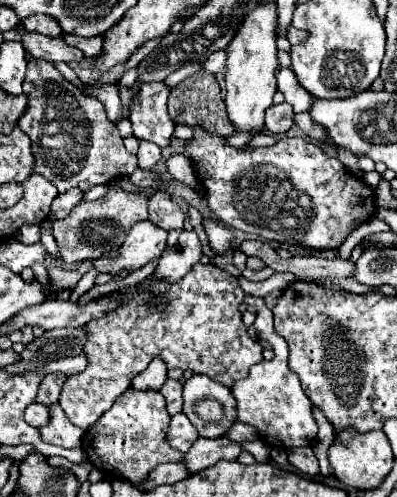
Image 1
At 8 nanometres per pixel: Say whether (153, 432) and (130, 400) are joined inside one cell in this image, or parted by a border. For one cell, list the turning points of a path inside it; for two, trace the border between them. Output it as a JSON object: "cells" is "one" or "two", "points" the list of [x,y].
{"cells":"one","points":[[134,412]]}

